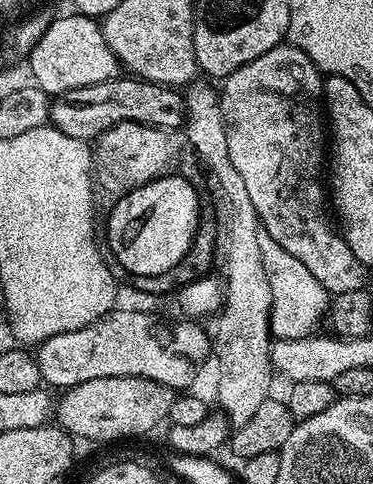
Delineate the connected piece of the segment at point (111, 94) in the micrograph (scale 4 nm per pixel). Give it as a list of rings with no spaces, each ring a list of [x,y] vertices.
[[[118,76],[56,95],[49,108],[49,122],[67,136],[86,140],[98,138],[107,132],[107,128],[120,122],[138,122],[160,130],[180,131],[185,124],[185,103],[172,86],[160,86],[136,76]]]

